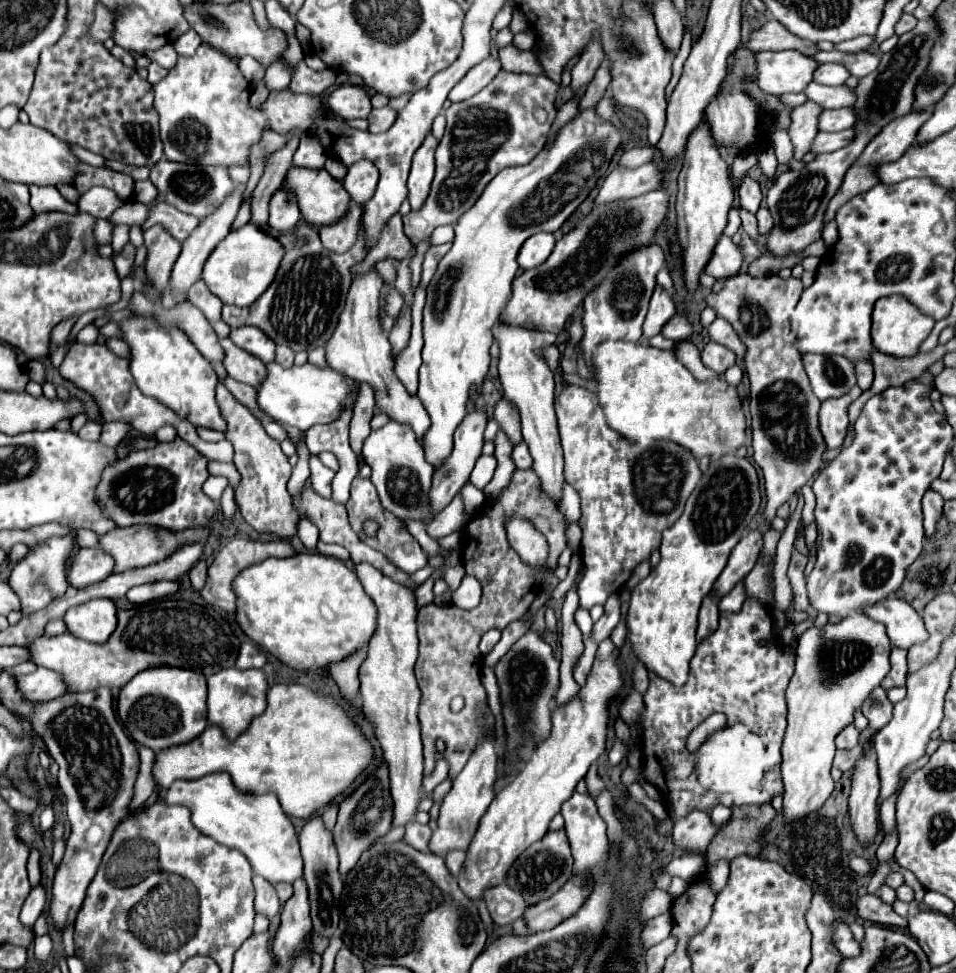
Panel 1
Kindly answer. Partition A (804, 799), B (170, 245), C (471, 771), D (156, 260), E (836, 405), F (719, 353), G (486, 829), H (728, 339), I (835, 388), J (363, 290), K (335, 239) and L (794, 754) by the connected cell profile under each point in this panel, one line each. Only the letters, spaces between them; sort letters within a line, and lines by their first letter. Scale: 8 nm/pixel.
A L
B D
C
E
F
G
H
I
J
K

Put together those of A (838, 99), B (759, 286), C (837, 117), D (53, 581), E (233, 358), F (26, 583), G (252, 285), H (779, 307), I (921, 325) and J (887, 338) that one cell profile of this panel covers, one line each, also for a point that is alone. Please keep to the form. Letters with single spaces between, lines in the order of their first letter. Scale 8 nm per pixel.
A
B H
C
D F
E
G
I J

